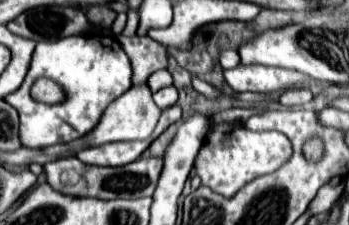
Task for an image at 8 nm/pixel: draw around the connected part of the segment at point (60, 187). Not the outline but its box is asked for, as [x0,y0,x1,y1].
[45,156,163,200]

